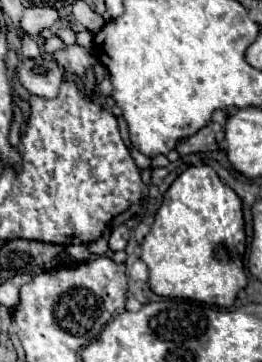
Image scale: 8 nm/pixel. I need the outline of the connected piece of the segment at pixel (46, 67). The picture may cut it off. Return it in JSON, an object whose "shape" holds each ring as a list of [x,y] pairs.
{"shape":[[[27,58],[19,64],[17,76],[31,94],[55,98],[63,82],[63,68],[49,58]]]}

